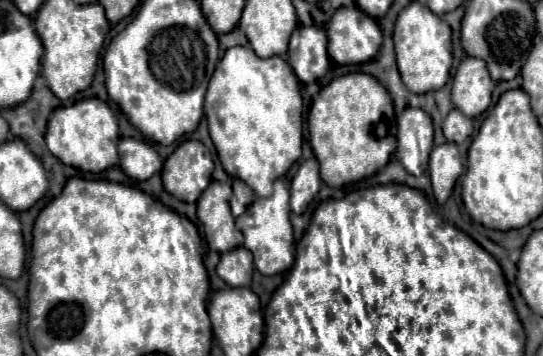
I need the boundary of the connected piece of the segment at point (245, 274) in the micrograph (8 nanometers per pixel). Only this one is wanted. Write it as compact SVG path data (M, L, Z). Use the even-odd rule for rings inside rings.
M246 247L228 251L222 255L216 271L230 287L248 287L252 281L252 271L254 271L252 253Z

